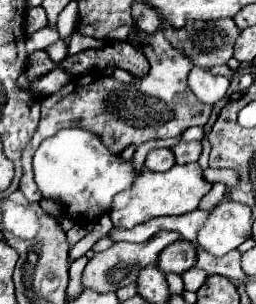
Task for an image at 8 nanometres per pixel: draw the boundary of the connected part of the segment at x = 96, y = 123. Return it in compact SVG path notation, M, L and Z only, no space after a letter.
M149 40L148 45L142 49L151 65L148 76L144 76L142 80L136 80L132 84L124 84L124 82L118 82L118 80L110 80L108 76L104 76L104 78L78 76L72 82L74 88L62 88L60 92L50 94L50 96L46 96L42 100L42 118L40 118L40 124L38 124L32 140L26 144L26 148L22 152L24 174L22 174L22 180L20 180L20 192L26 196L28 202L40 202L42 200L42 196L38 194L38 188L36 188L36 184L32 180L32 156L34 156L34 150L38 148L38 144L46 136L56 134L62 128L72 128L72 126L86 128L86 130L90 130L94 134L100 134L100 138L106 142L106 146L110 148L110 152L122 152L128 144L136 144L138 146L142 142L154 140L154 138L176 138L186 128L190 128L190 126L204 126L208 122L212 106L198 102L198 98L194 98L194 94L186 86L186 76L188 76L188 72L192 70L194 64L184 54L180 54L176 48L172 48L170 42L166 42L166 60L160 60L160 62L164 62L164 66L152 66L152 40Z

